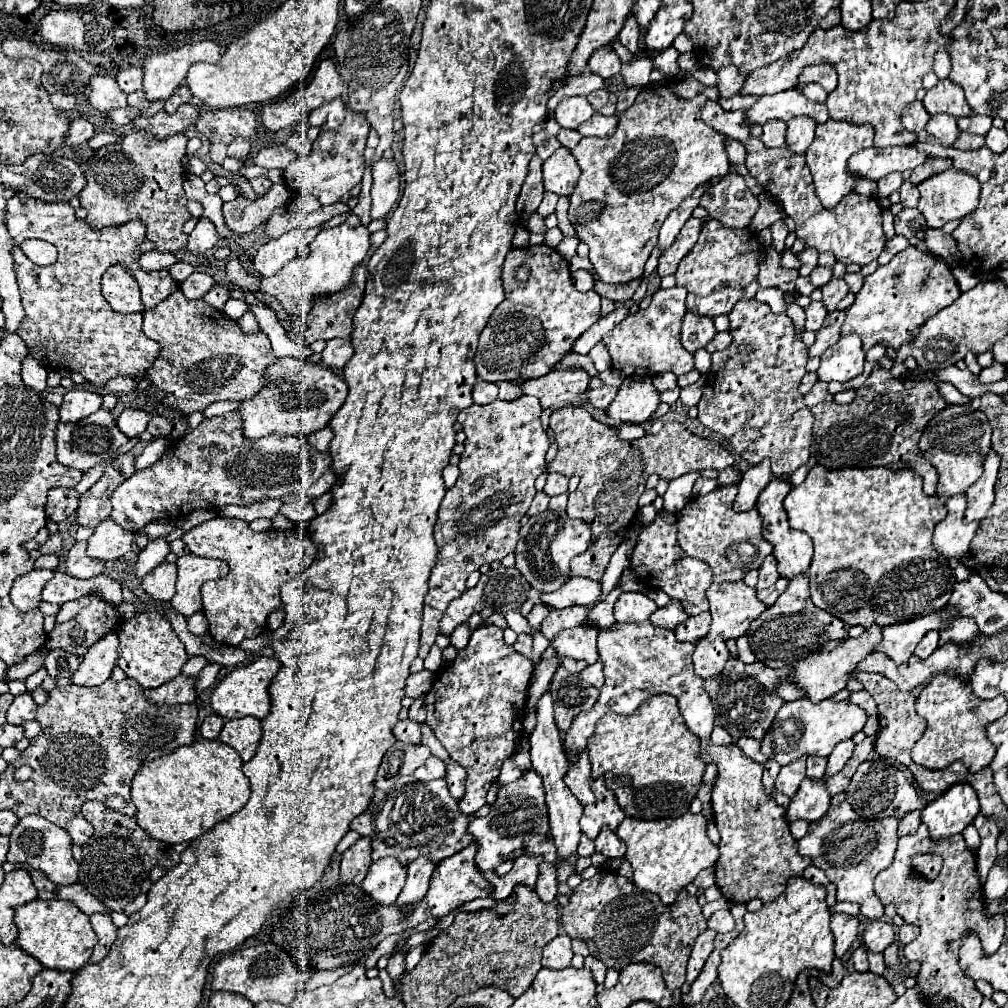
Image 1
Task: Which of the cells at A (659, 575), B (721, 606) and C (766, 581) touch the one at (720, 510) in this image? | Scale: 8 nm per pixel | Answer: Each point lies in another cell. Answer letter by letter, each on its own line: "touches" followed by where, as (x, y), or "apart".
A: touches (690, 555)
B: touches (727, 581)
C: touches (764, 560)

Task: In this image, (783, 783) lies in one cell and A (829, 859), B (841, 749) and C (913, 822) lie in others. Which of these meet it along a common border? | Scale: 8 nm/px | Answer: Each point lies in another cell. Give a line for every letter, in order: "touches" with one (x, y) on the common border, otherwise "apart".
A: apart
B: apart
C: apart

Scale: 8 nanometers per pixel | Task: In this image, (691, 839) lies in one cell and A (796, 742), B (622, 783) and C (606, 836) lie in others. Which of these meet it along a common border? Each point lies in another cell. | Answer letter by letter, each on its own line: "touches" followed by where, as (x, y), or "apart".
A: apart
B: touches (656, 819)
C: touches (623, 842)

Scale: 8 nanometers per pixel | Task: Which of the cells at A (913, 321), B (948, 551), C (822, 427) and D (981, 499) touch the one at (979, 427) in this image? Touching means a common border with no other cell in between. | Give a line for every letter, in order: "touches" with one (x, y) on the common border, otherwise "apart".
A: apart
B: touches (953, 495)
C: touches (922, 452)
D: touches (982, 472)

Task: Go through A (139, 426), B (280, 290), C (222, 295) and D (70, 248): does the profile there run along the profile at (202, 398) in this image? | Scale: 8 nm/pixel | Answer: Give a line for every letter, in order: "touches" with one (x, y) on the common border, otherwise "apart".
A: apart
B: apart
C: touches (211, 305)
D: touches (150, 339)

